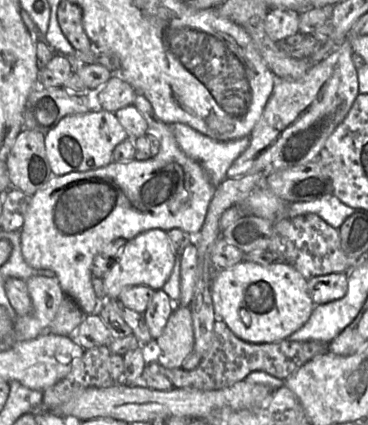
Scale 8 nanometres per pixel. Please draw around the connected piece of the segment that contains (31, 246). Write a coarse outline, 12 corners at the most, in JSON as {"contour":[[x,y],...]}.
{"contour":[[137,94],[144,161],[52,176],[20,229],[85,315],[94,257],[151,229],[197,237],[216,190]]}

